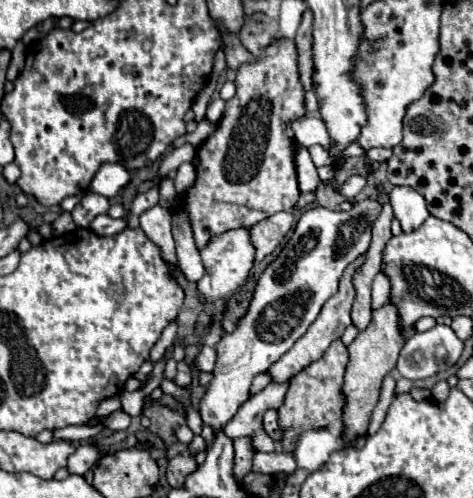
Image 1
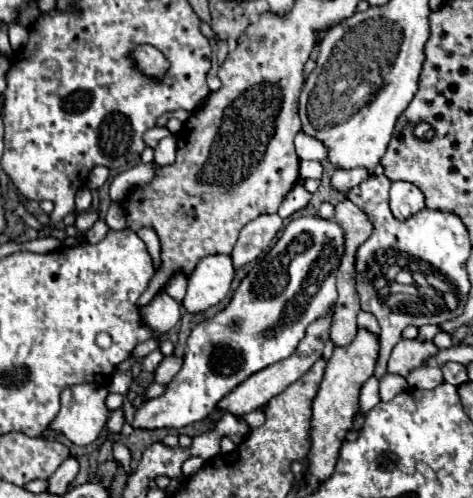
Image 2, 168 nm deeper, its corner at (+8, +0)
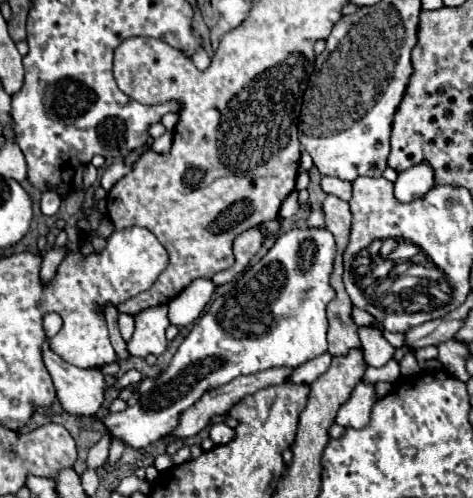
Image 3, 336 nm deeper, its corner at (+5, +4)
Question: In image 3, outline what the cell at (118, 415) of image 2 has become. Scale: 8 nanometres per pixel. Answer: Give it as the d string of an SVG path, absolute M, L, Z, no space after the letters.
M105 434L105 436L89 450L89 454L87 454L87 468L97 470L97 468L101 468L101 466L105 464L107 452L109 452L109 444L111 444L111 438L109 438L109 434Z

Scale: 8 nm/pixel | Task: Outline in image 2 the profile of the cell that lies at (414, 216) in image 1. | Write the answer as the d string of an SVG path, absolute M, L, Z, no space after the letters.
M392 182L390 186L390 210L396 220L404 222L412 214L424 208L424 194L410 182Z

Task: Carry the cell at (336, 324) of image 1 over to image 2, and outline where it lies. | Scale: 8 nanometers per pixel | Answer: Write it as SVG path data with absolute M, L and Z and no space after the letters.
M330 310L324 318L318 318L316 322L312 322L312 324L306 328L306 336L300 340L300 344L298 344L298 348L292 352L292 356L288 356L284 362L274 362L272 366L266 366L264 370L260 370L260 374L252 374L252 378L244 380L240 386L236 386L236 390L232 390L232 392L218 404L218 408L228 410L228 412L238 414L238 416L244 416L244 414L256 410L258 406L266 404L272 396L280 394L286 386L290 386L290 384L296 382L302 374L306 374L306 372L310 370L310 366L322 356L324 344L326 344L326 340L328 340L330 324L332 324L332 310Z

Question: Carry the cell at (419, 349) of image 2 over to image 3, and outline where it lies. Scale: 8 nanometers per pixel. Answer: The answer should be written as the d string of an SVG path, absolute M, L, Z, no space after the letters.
M389 360L385 366L381 368L367 368L363 382L367 384L375 384L375 382L395 382L399 378L399 364L395 360Z

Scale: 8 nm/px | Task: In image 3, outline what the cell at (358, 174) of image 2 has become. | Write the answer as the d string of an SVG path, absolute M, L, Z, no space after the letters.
M329 176L321 178L321 188L325 194L333 194L345 202L351 198L351 184L339 178L329 178Z

